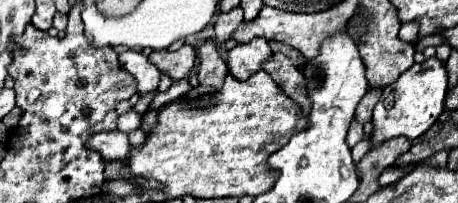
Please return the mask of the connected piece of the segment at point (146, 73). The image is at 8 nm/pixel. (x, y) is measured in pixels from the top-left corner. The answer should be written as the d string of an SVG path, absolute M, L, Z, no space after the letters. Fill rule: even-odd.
M124 51L124 53L120 53L120 63L128 73L132 73L136 77L140 95L158 89L160 71L148 61L146 55L142 55L140 51Z

